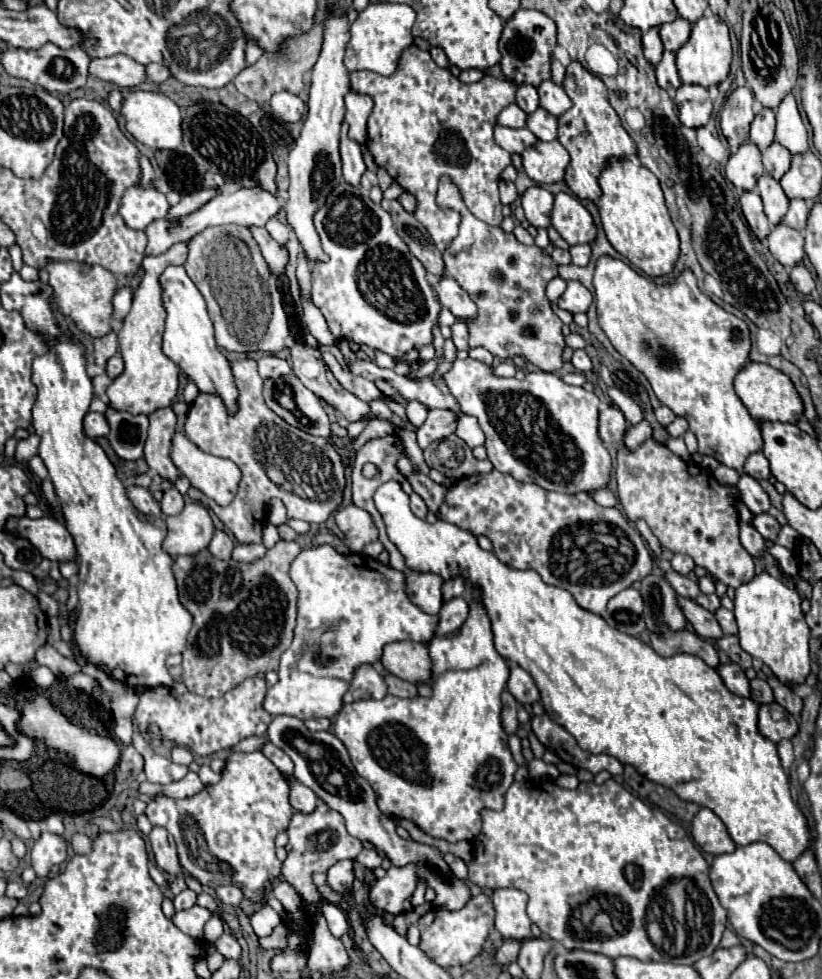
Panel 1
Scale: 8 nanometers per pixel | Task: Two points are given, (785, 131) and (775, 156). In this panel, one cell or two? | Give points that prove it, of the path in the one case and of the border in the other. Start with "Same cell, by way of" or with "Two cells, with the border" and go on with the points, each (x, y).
Two cells, with the border (775, 140), (778, 143), (780, 143), (782, 147), (785, 147), (785, 150), (788, 150), (789, 154), (792, 154), (793, 156)

